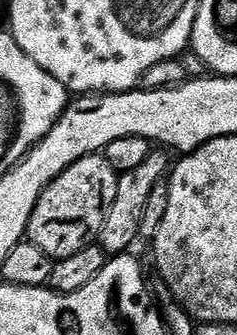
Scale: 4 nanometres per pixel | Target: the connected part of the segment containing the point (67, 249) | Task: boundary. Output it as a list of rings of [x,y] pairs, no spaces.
[[[102,154],[85,156],[80,162],[68,166],[68,170],[40,194],[40,202],[36,202],[36,210],[32,210],[29,243],[40,246],[40,250],[55,262],[72,258],[72,254],[80,254],[80,250],[95,243],[112,206],[112,198],[116,198],[118,177],[119,173]]]

